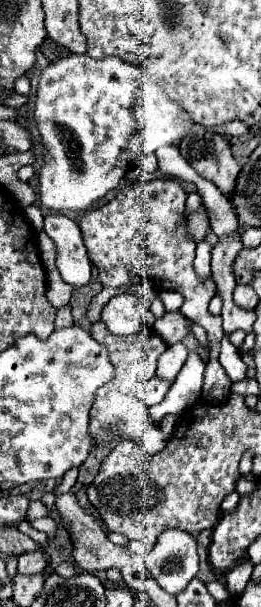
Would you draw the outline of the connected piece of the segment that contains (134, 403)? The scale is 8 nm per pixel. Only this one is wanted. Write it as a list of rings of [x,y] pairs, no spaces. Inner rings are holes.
[[[93,322],[91,324],[91,336],[99,342],[105,344],[105,348],[109,350],[109,358],[115,364],[115,378],[111,382],[107,382],[97,394],[95,394],[95,402],[93,402],[93,416],[91,416],[91,436],[97,438],[97,444],[105,444],[109,442],[115,434],[97,434],[101,428],[109,426],[109,424],[119,424],[121,426],[121,436],[123,438],[131,438],[137,440],[137,444],[147,452],[147,454],[157,454],[165,448],[167,444],[167,436],[159,430],[159,426],[155,422],[151,422],[149,410],[147,406],[137,398],[137,390],[151,378],[155,378],[155,368],[157,368],[157,358],[163,354],[163,350],[167,348],[167,344],[163,346],[163,340],[157,336],[157,332],[153,328],[143,328],[139,334],[133,336],[115,336],[111,332],[107,332],[105,322]]]

